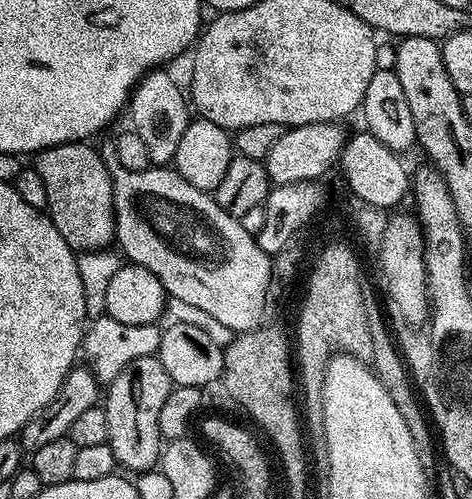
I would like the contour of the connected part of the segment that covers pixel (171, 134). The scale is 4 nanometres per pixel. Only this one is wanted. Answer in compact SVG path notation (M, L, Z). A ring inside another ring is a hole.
M156 68L146 72L133 89L129 103L133 130L146 143L149 161L155 166L172 163L178 152L179 141L183 138L183 132L191 119L191 108L186 93L184 96L172 76L165 71L167 70Z

